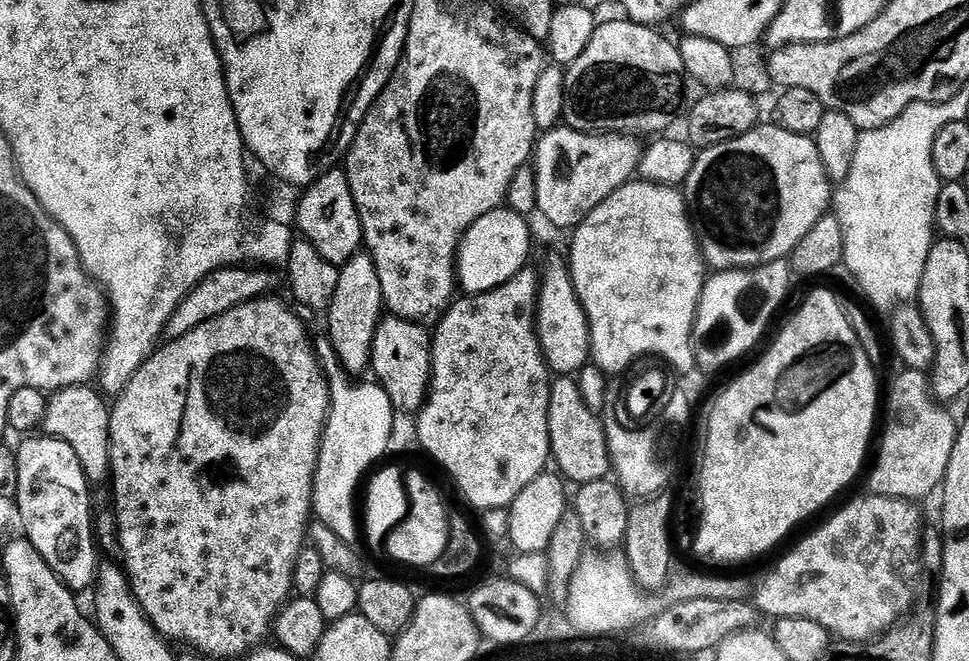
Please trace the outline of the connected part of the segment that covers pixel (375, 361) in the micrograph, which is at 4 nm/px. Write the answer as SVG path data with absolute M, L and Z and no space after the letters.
M385 315L381 319L378 330L374 334L374 346L372 347L371 371L376 371L375 379L380 387L386 390L393 409L397 413L419 413L421 406L428 399L428 385L432 383L432 338L429 329L423 323L412 320L399 320L397 316Z

